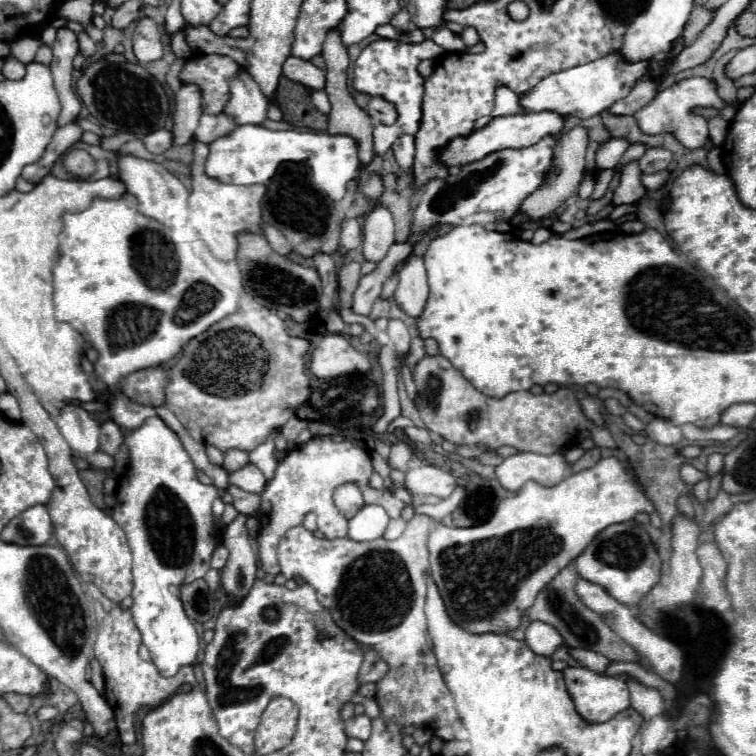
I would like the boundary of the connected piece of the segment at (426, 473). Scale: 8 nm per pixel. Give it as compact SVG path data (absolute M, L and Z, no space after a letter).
M411 469L405 475L405 489L411 495L445 499L455 489L455 477L441 469Z

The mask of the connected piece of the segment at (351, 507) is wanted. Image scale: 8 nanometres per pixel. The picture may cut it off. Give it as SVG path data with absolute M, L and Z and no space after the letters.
M341 485L337 491L335 491L335 497L333 497L335 505L339 507L339 511L347 517L355 515L361 507L363 507L363 497L361 497L361 491L357 485Z

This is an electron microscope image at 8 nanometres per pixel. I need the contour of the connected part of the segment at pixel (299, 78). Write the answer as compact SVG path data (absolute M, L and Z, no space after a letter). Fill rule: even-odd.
M289 57L283 65L283 75L291 81L305 85L307 89L313 89L313 91L325 89L325 71L315 67L311 61L305 61L305 59Z

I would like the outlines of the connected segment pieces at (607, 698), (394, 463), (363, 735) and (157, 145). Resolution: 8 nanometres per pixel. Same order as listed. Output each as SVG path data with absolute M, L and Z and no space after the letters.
M567 667L563 671L565 681L567 681L567 689L573 697L573 703L579 711L579 715L591 723L603 723L609 721L611 717L615 717L617 713L625 711L631 701L629 701L629 689L627 689L627 681L623 677L613 677L613 675L603 675L603 673L595 673L587 667Z
M393 445L391 457L389 457L389 465L393 469L399 469L399 471L407 471L409 469L409 451L405 447L407 445Z
M355 715L345 721L345 733L347 737L355 737L361 741L367 741L371 737L371 719L367 715Z
M157 129L143 137L143 145L149 153L165 153L171 147L171 133L165 129Z

